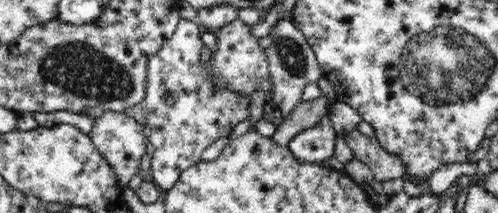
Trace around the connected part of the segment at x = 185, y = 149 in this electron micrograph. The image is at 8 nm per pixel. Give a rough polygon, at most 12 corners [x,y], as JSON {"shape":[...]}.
{"shape":[[195,20],[148,60],[148,176],[166,192],[250,97],[212,81]]}

